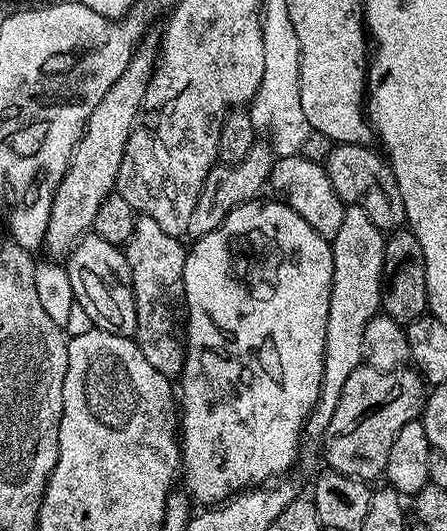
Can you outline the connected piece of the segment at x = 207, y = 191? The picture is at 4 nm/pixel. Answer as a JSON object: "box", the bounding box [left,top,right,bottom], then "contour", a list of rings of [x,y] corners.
{"box":[187,143,274,239],"contour":[[[257,143],[250,147],[246,159],[233,165],[217,163],[206,175],[206,183],[202,183],[202,195],[198,195],[198,203],[194,203],[194,211],[190,215],[190,227],[187,236],[195,239],[210,235],[234,211],[234,207],[245,205],[247,201],[255,201],[261,196],[260,188],[268,185],[268,176],[272,170],[274,154],[268,143]]]}

